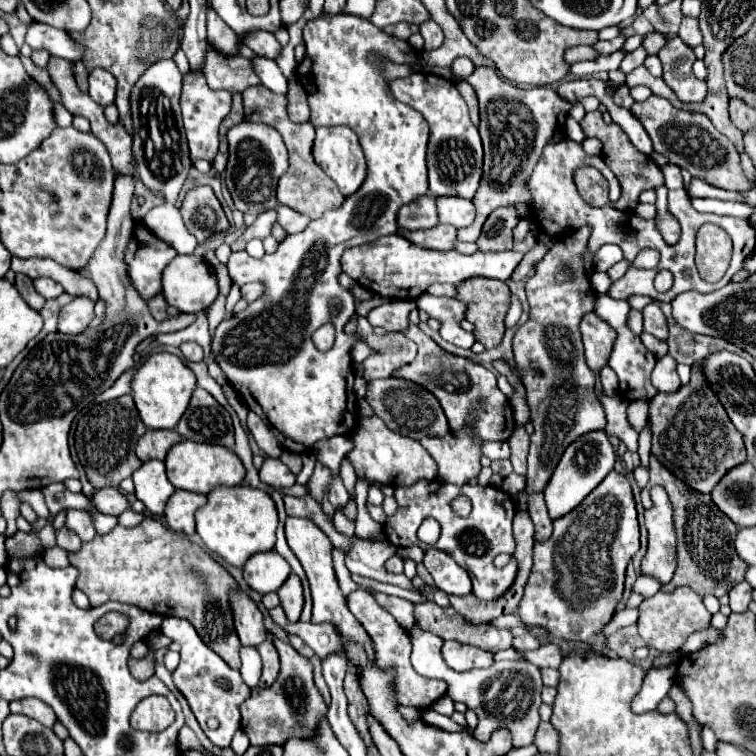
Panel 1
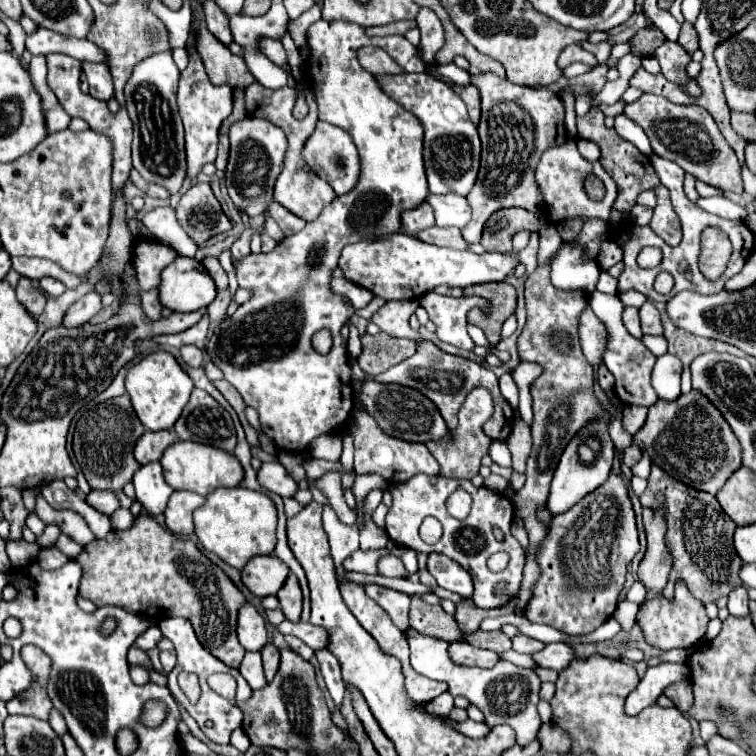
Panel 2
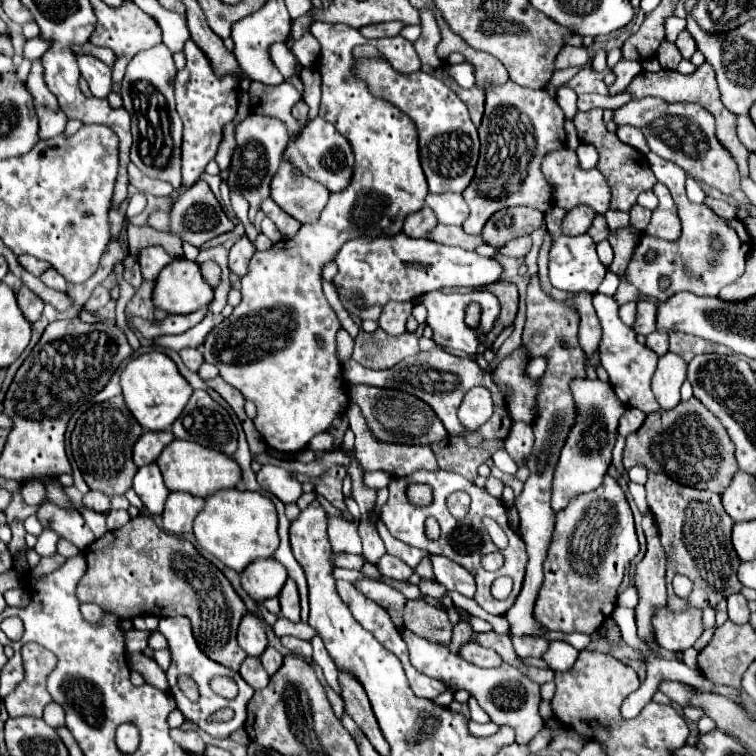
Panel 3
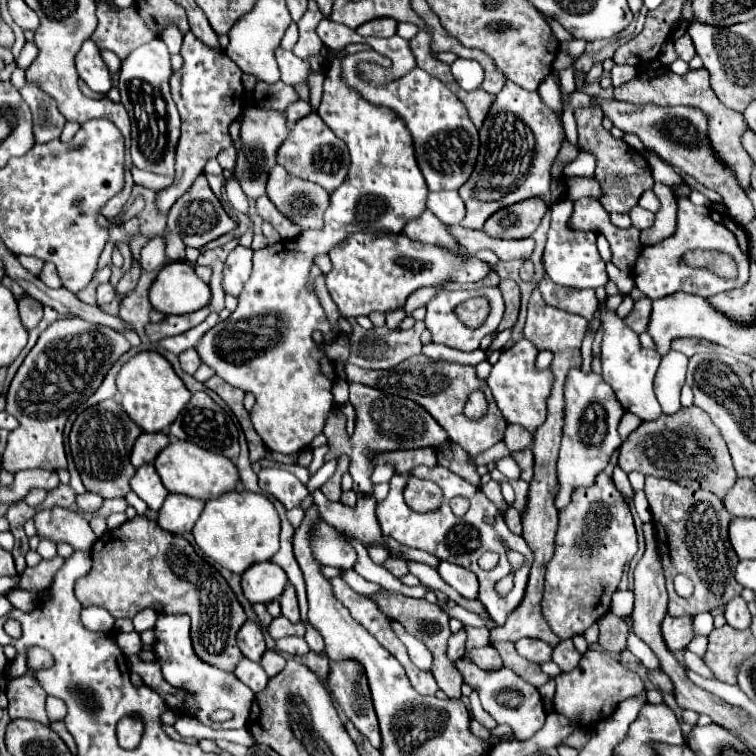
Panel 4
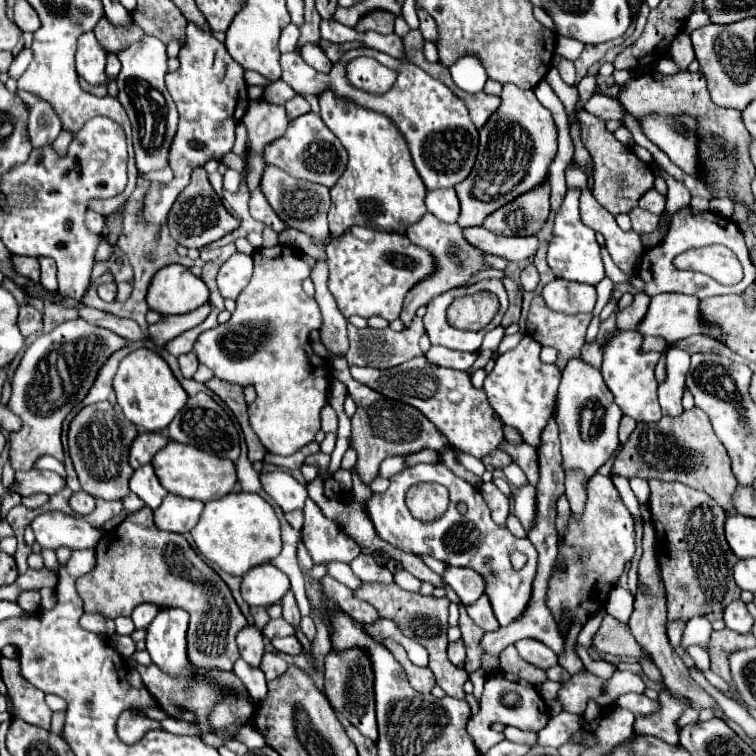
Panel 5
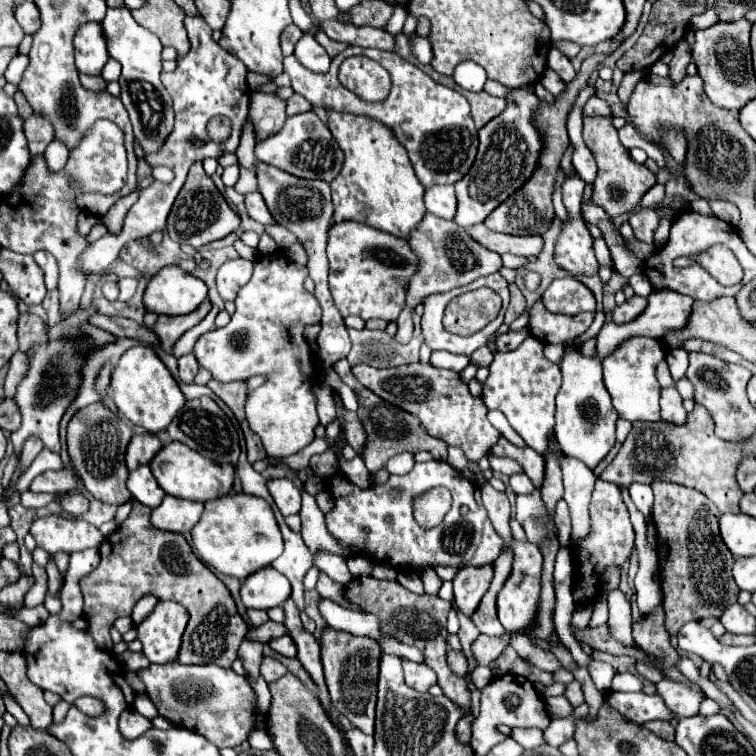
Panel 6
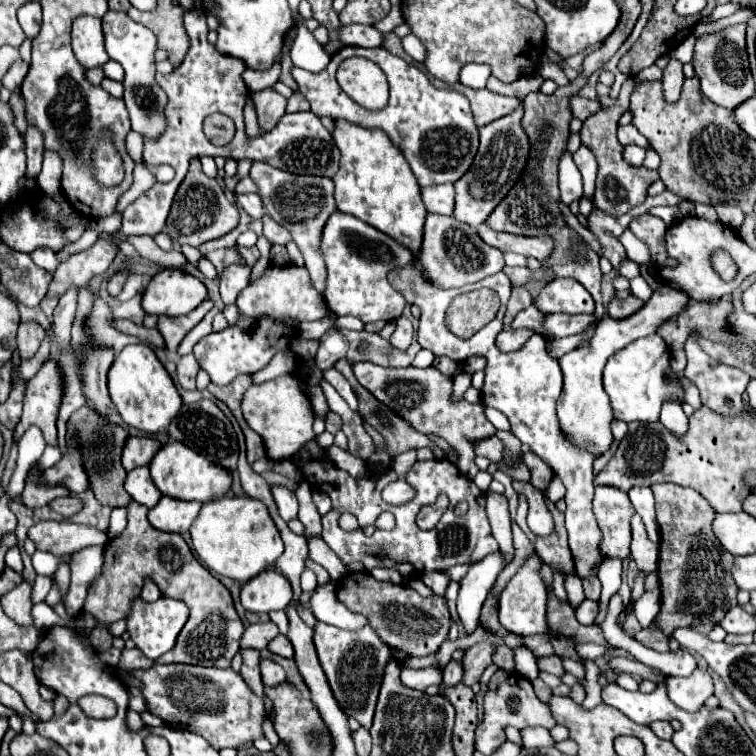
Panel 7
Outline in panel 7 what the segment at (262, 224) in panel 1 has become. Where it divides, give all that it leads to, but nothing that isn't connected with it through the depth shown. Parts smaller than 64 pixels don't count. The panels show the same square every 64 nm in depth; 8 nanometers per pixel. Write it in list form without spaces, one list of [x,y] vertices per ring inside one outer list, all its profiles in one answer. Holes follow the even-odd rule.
[[[234,264],[220,274],[220,296],[224,304],[236,304],[238,294],[250,284],[250,266]]]

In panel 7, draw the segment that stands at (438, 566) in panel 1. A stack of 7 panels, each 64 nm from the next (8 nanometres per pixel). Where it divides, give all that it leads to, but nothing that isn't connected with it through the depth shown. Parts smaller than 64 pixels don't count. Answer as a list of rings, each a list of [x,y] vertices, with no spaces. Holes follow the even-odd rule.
[[[502,550],[488,554],[480,562],[472,564],[468,574],[460,580],[460,594],[456,600],[458,616],[466,628],[466,634],[472,634],[478,626],[482,604],[494,586],[498,574],[508,566]]]

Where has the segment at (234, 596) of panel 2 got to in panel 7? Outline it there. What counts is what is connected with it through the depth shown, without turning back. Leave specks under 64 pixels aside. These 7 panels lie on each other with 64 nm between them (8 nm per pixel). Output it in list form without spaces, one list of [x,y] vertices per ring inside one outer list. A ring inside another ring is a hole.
[[[130,502],[128,504],[128,526],[124,528],[122,536],[116,540],[108,540],[106,544],[106,562],[100,580],[96,580],[90,588],[90,594],[84,602],[84,612],[96,616],[97,625],[90,633],[90,640],[98,652],[109,645],[108,625],[116,620],[124,619],[130,611],[130,602],[138,594],[148,574],[162,590],[164,596],[182,600],[190,608],[192,616],[192,632],[180,632],[180,640],[176,640],[178,648],[172,648],[164,656],[156,660],[148,660],[138,649],[124,649],[118,668],[125,671],[148,669],[152,664],[196,664],[196,666],[216,666],[216,668],[230,668],[234,654],[240,650],[238,642],[244,632],[244,626],[234,610],[232,596],[228,588],[216,580],[190,552],[188,544],[180,534],[168,534],[152,528],[146,520],[148,508]]]

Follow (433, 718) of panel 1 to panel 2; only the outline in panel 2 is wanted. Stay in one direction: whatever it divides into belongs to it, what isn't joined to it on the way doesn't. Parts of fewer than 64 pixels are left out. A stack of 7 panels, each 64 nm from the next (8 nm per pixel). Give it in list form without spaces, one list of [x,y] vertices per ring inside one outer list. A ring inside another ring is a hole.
[[[448,718],[449,724],[460,733],[474,738],[483,738],[488,735],[491,729],[484,722],[474,722],[471,719],[459,723]]]

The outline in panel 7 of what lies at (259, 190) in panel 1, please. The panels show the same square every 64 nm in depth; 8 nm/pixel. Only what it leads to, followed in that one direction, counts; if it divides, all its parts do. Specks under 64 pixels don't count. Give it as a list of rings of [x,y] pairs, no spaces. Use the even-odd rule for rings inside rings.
[[[274,88],[260,90],[260,92],[252,94],[252,98],[254,98],[260,130],[268,132],[270,128],[276,126],[276,120],[280,120],[280,116],[284,114],[286,98],[282,94],[278,94]]]

